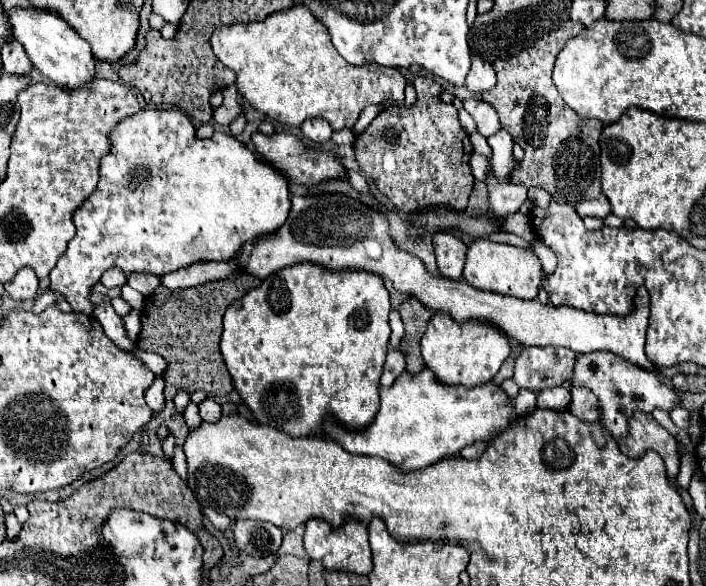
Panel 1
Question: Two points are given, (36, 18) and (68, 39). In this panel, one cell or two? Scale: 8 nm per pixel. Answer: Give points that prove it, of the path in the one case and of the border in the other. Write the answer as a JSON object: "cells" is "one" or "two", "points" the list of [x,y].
{"cells":"one","points":[[58,41]]}

